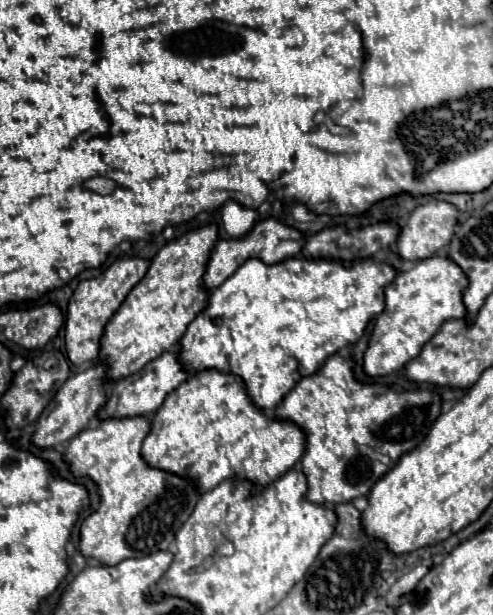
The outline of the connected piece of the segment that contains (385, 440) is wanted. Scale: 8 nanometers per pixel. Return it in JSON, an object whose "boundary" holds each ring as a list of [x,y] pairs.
{"boundary":[[[332,355],[314,375],[302,377],[296,383],[296,387],[276,407],[274,417],[298,425],[306,435],[306,449],[300,459],[300,471],[308,481],[306,499],[316,505],[338,505],[366,495],[366,491],[370,491],[370,487],[390,471],[406,451],[418,447],[426,437],[430,423],[440,415],[440,405],[442,399],[432,391],[414,389],[408,393],[394,393],[394,389],[384,385],[362,385],[352,375],[352,359]]]}

